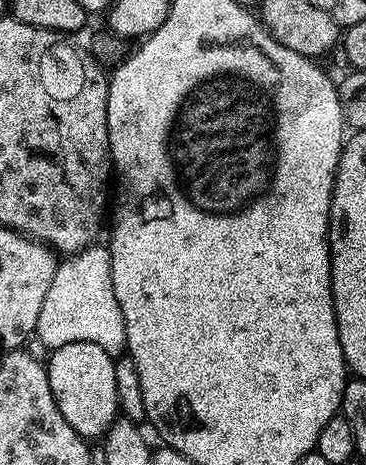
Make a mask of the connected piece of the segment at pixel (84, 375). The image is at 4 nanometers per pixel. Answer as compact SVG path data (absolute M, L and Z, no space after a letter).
M75 342L62 344L57 350L47 355L48 379L50 392L58 404L58 412L85 440L103 439L104 433L112 426L118 417L120 404L118 388L114 384L114 358L106 353L98 344Z

